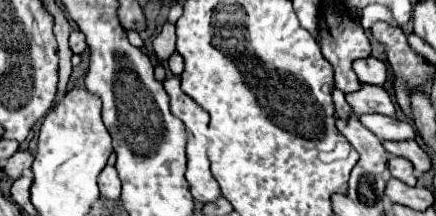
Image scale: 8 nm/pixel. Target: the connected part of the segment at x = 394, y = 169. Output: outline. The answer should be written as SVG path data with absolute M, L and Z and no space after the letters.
M391 156L389 158L389 172L393 174L393 178L399 178L401 182L405 182L409 186L415 186L415 182L417 182L417 178L413 174L413 164L409 160Z

